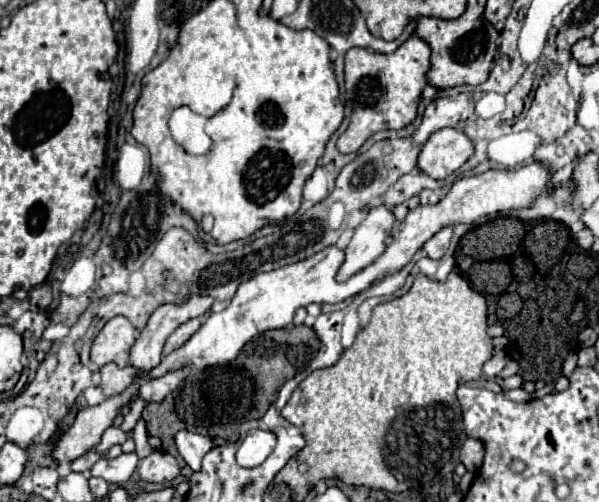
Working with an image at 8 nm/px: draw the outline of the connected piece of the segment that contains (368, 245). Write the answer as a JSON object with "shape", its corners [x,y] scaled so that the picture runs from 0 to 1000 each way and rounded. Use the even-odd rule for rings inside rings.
{"shape":[[[643,410],[616,418],[613,434],[593,458],[589,478],[576,494],[576,526],[563,542],[563,558],[579,558],[643,502],[643,478],[656,458],[659,432]]]}

